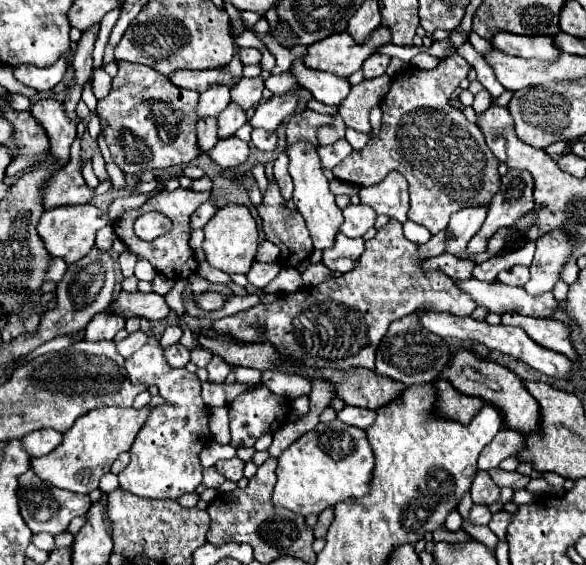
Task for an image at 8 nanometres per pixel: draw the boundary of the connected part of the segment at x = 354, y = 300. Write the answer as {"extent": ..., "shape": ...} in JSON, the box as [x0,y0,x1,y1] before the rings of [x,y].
{"extent":[206,219,476,371],"shape":[[[390,219],[382,229],[378,229],[376,237],[366,243],[366,251],[360,255],[356,267],[340,277],[334,277],[334,281],[326,281],[318,287],[304,287],[302,291],[280,295],[278,301],[264,305],[258,303],[246,311],[240,311],[236,315],[216,319],[212,321],[206,335],[210,339],[218,335],[226,335],[232,341],[240,343],[266,343],[270,341],[282,355],[290,357],[292,361],[308,367],[308,369],[338,369],[338,371],[356,371],[356,369],[368,369],[374,371],[376,363],[376,351],[378,343],[386,335],[390,323],[416,313],[416,311],[446,311],[454,315],[470,315],[476,309],[476,303],[470,299],[470,295],[458,291],[452,279],[440,271],[422,271],[418,263],[422,257],[418,255],[418,245],[408,241],[402,233],[402,223]]]}

